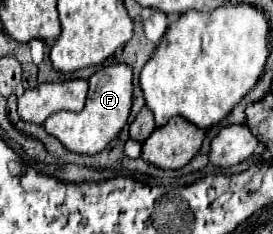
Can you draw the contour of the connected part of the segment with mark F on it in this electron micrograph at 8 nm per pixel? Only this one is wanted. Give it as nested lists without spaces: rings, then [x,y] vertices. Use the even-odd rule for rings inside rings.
[[[124,63],[108,65],[100,71],[96,71],[90,79],[90,89],[88,89],[88,99],[86,105],[80,113],[54,113],[44,121],[44,129],[50,135],[56,135],[68,151],[82,153],[82,155],[94,155],[102,151],[112,139],[118,137],[122,127],[126,125],[130,117],[130,107],[132,107],[132,67]]]

